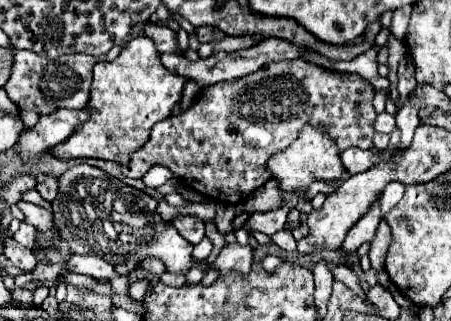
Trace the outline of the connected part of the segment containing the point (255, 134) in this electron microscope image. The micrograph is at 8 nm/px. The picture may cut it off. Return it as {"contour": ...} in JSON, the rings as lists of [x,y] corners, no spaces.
{"contour":[[[302,58],[272,62],[252,76],[242,76],[204,88],[190,110],[178,116],[168,116],[152,128],[148,144],[130,156],[130,164],[122,166],[122,172],[130,178],[142,178],[150,166],[162,164],[170,168],[172,174],[186,180],[186,184],[198,194],[222,204],[240,204],[254,190],[264,186],[264,182],[270,178],[270,174],[266,172],[266,160],[286,148],[298,136],[300,128],[306,122],[328,126],[328,132],[332,138],[336,138],[340,150],[346,150],[350,146],[358,146],[364,150],[372,148],[372,124],[376,120],[372,104],[374,94],[374,86],[358,74],[348,76],[346,72],[326,70]]]}

